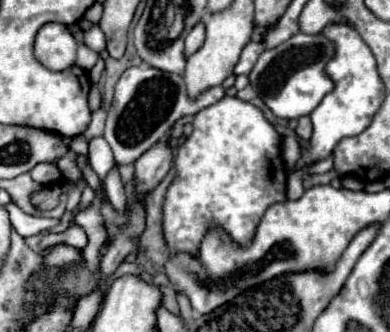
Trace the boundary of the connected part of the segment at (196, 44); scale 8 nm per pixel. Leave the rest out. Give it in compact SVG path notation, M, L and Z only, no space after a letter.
M200 22L200 24L196 24L196 26L192 28L192 32L186 36L186 46L184 46L186 58L192 56L202 44L204 44L204 24Z

